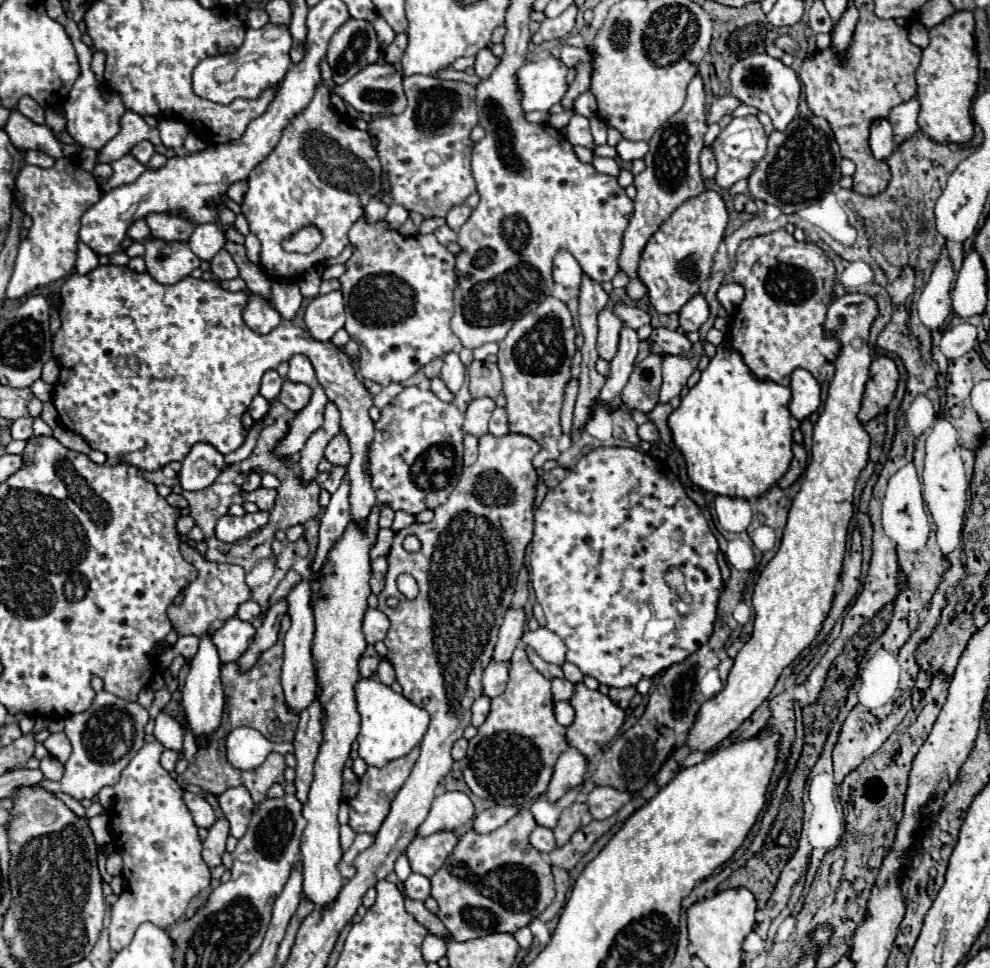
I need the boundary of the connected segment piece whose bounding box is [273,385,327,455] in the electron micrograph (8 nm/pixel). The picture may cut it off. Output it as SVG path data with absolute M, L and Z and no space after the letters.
M315 385L309 403L299 413L295 413L285 437L273 447L273 453L275 455L299 453L303 449L307 437L311 437L311 433L315 433L315 429L319 429L319 425L323 425L325 403L327 403L327 395L325 395L323 387Z

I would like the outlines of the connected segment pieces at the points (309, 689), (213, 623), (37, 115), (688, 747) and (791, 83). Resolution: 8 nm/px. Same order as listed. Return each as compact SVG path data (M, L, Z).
M301 579L291 593L287 595L287 613L291 617L291 627L285 633L285 653L283 653L283 669L281 669L281 683L285 691L287 705L301 713L315 697L315 665L311 657L311 641L315 633L315 617L313 617L313 593L311 593L311 579Z
M181 543L181 555L193 563L199 571L197 579L183 591L183 599L181 603L173 603L167 609L169 621L173 625L173 629L177 631L179 637L183 635L195 635L195 637L203 637L203 635L213 635L219 627L223 627L229 619L233 619L237 615L237 609L241 603L251 599L251 589L245 581L247 571L241 565L235 563L211 563L205 561L193 547L189 547L187 543Z
M21 97L19 103L17 103L17 109L27 117L31 119L33 123L43 123L45 121L45 115L43 115L43 107L39 103L35 103L31 97Z
M861 293L855 295L839 295L833 299L833 303L827 309L827 317L823 323L823 331L831 337L835 337L841 343L841 349L835 359L835 377L829 383L827 399L823 405L823 413L819 415L815 427L813 427L813 447L811 447L811 463L805 469L801 489L793 499L793 505L789 509L789 519L783 531L781 547L775 553L775 557L765 565L761 571L761 577L753 591L753 609L755 609L755 629L751 633L751 639L741 647L737 653L733 667L727 677L727 685L721 693L717 693L713 699L705 701L699 709L697 723L687 735L687 741L675 749L677 763L683 763L685 757L691 751L707 751L715 743L727 739L743 721L751 717L751 713L769 697L773 691L781 671L793 663L793 659L809 647L809 643L817 637L821 631L829 611L831 601L835 595L835 585L839 581L841 573L841 561L845 555L845 539L847 539L847 525L853 515L853 489L855 481L861 473L861 469L867 465L869 457L869 445L871 437L865 431L865 427L859 423L857 413L861 407L861 397L865 391L865 381L869 379L869 365L871 365L871 349L869 349L869 327L873 319L877 317L877 303Z
M751 53L739 59L731 67L729 83L731 83L731 95L739 99L741 103L767 113L777 131L783 131L791 123L791 119L797 115L801 83L799 83L797 73L791 67L783 65L781 59L773 59L767 53Z

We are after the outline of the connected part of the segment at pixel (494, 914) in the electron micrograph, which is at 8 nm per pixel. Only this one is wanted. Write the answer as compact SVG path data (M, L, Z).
M519 809L505 825L499 829L477 835L475 831L467 831L461 835L455 853L445 861L445 865L431 879L431 897L439 903L437 917L443 921L453 941L469 941L475 937L485 937L489 933L515 933L519 927L525 927L531 919L539 917L541 911L553 901L553 875L551 865L545 857L529 843L529 833L537 823L529 809Z

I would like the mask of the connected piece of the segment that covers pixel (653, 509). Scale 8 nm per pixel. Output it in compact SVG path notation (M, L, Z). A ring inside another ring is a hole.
M597 447L597 449L589 451L569 471L569 475L559 481L557 487L547 491L543 503L539 505L539 509L535 513L535 527L533 527L533 541L531 541L531 583L533 583L535 595L537 595L537 603L543 607L543 613L547 619L547 629L557 633L567 647L567 661L575 663L583 675L595 677L599 683L603 683L607 687L629 687L629 685L637 685L645 677L657 675L659 671L667 669L673 663L683 661L685 657L695 653L703 643L709 641L713 623L715 623L717 601L723 591L723 577L721 577L721 569L717 565L717 553L719 553L719 545L707 525L707 519L703 517L701 509L689 499L689 495L685 493L677 475L665 463L657 463L653 457L649 457L637 449L631 449L631 447ZM675 565L685 575L687 591L693 597L691 605L683 605L683 601L675 593L671 593L663 581L663 571L667 567L675 567Z

